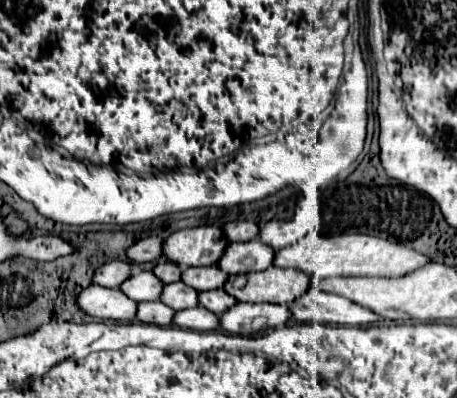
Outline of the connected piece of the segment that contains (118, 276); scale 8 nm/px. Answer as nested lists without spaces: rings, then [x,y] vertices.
[[[110,261],[94,271],[92,283],[104,287],[120,287],[122,281],[130,277],[130,265],[126,261]]]

